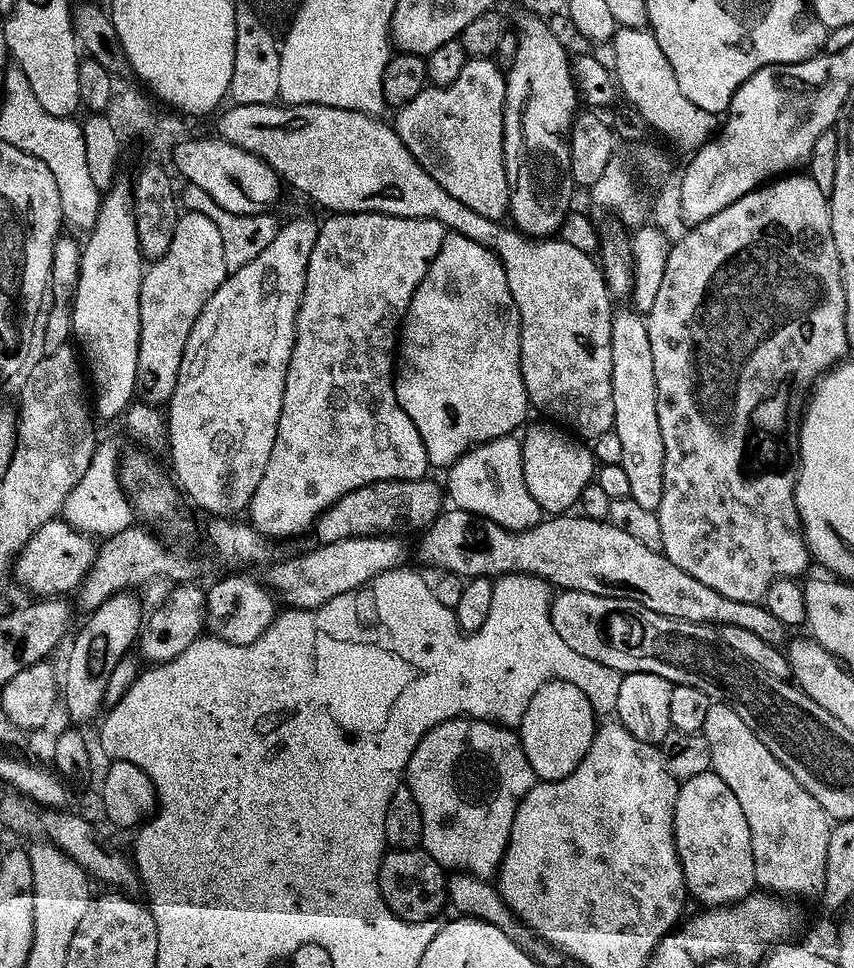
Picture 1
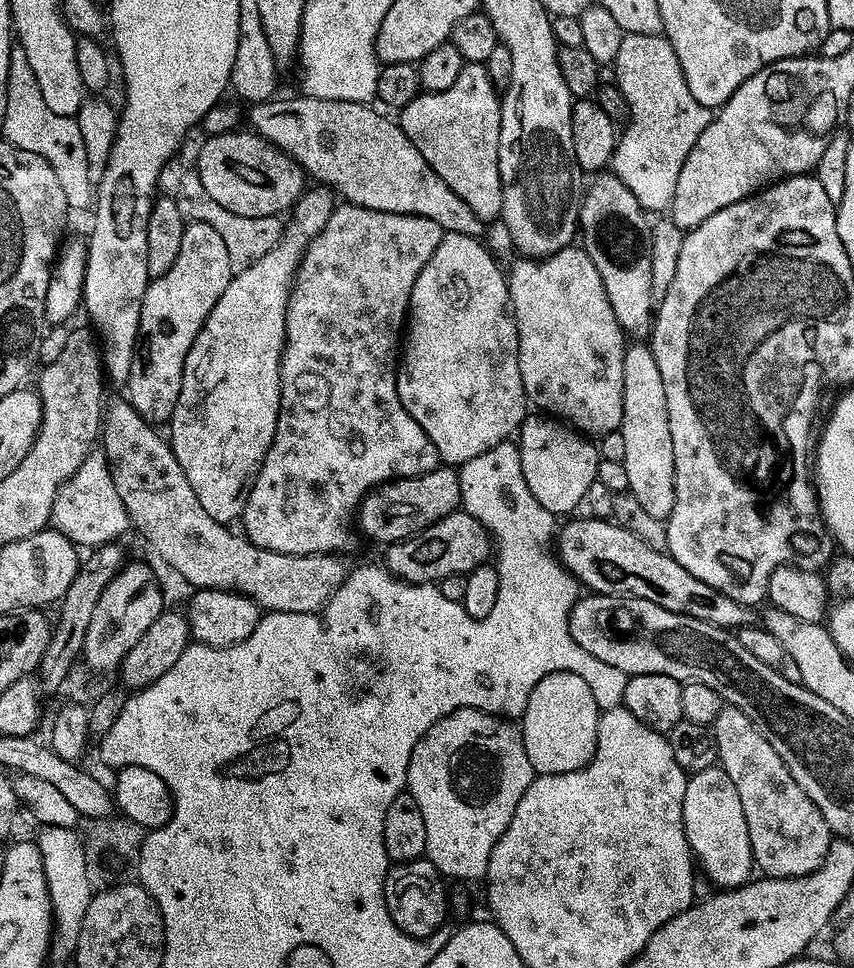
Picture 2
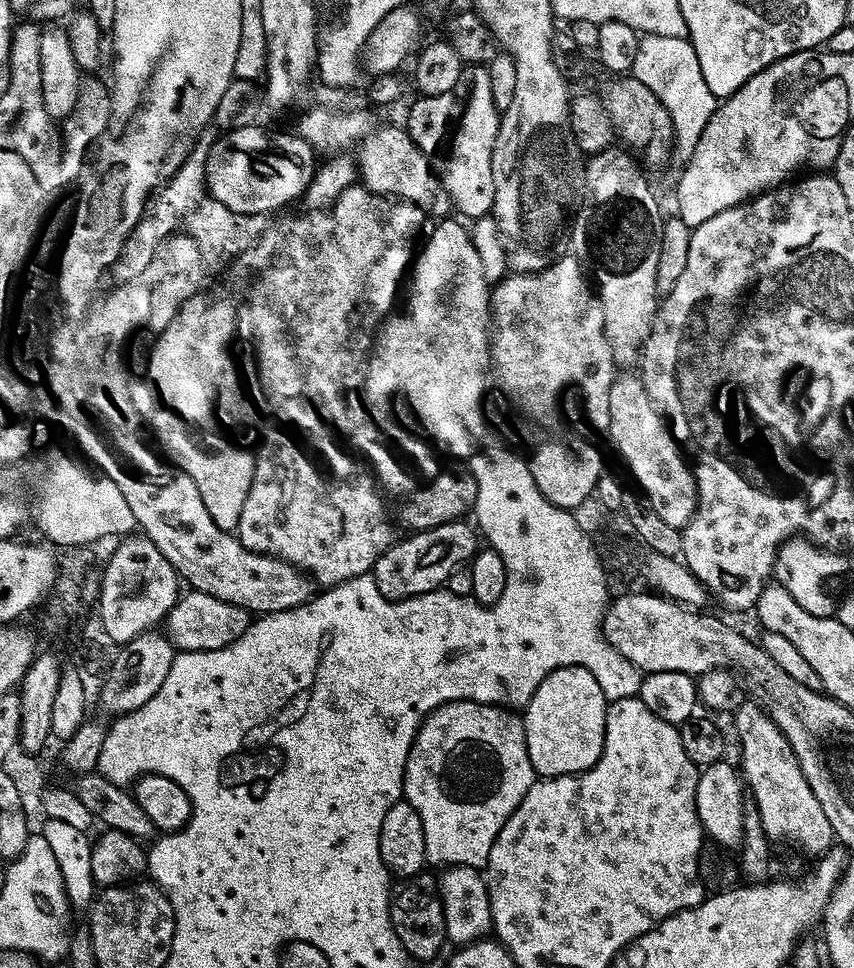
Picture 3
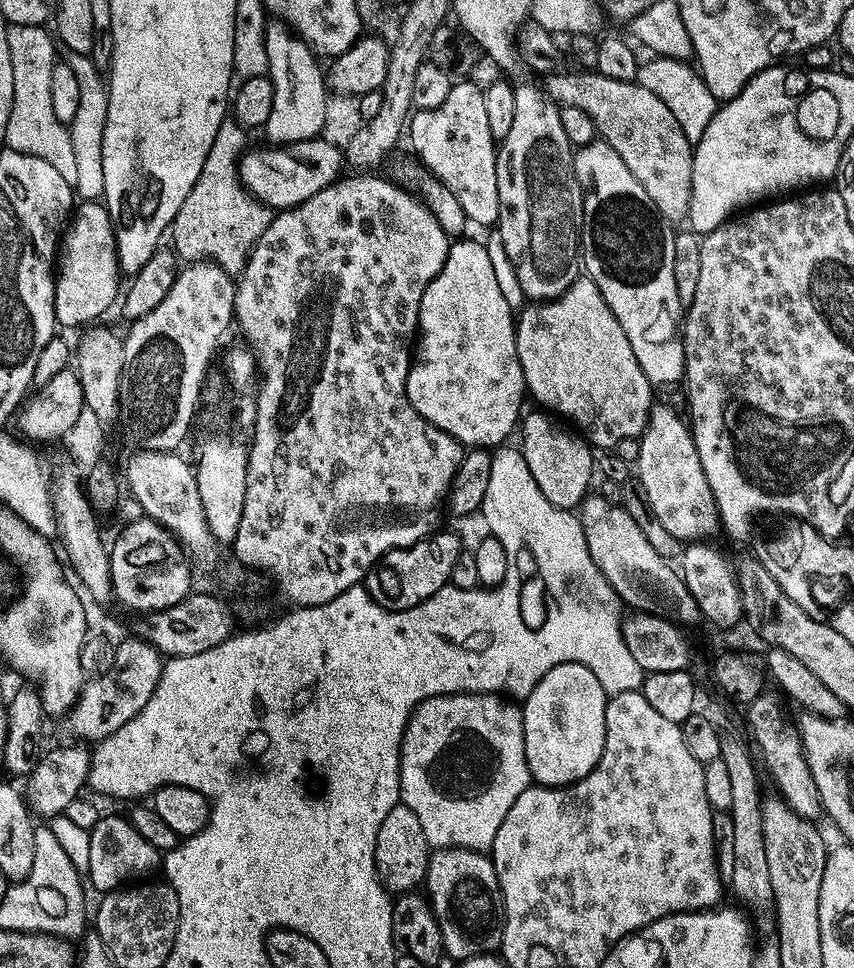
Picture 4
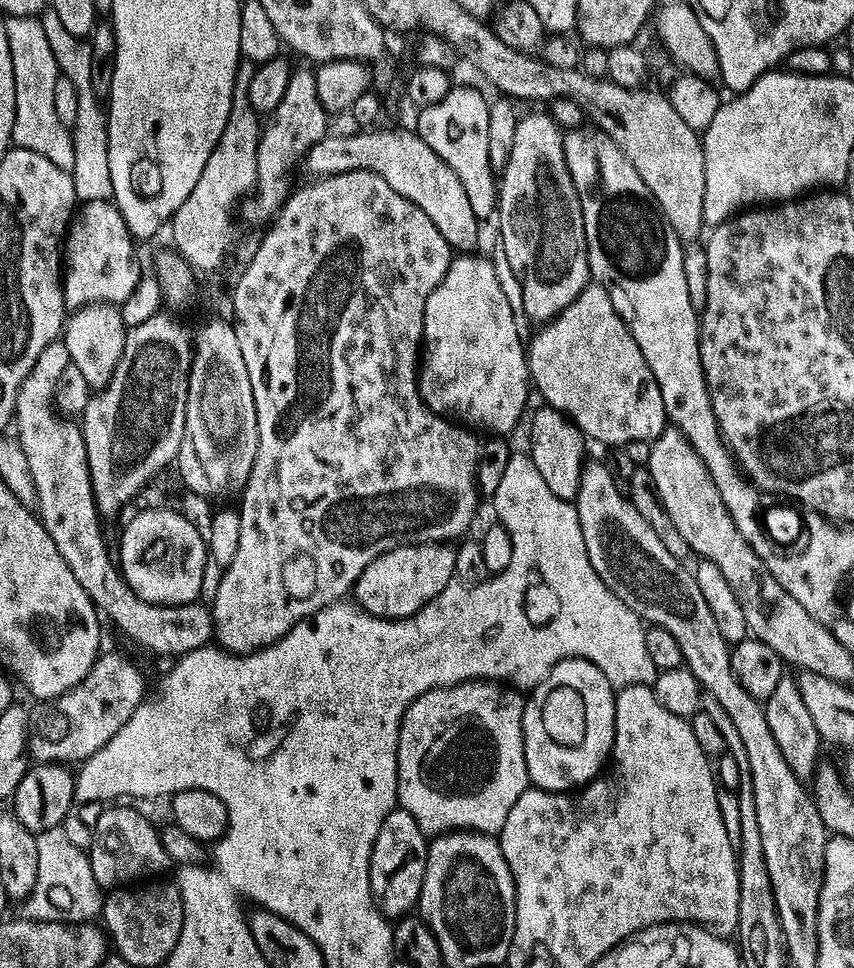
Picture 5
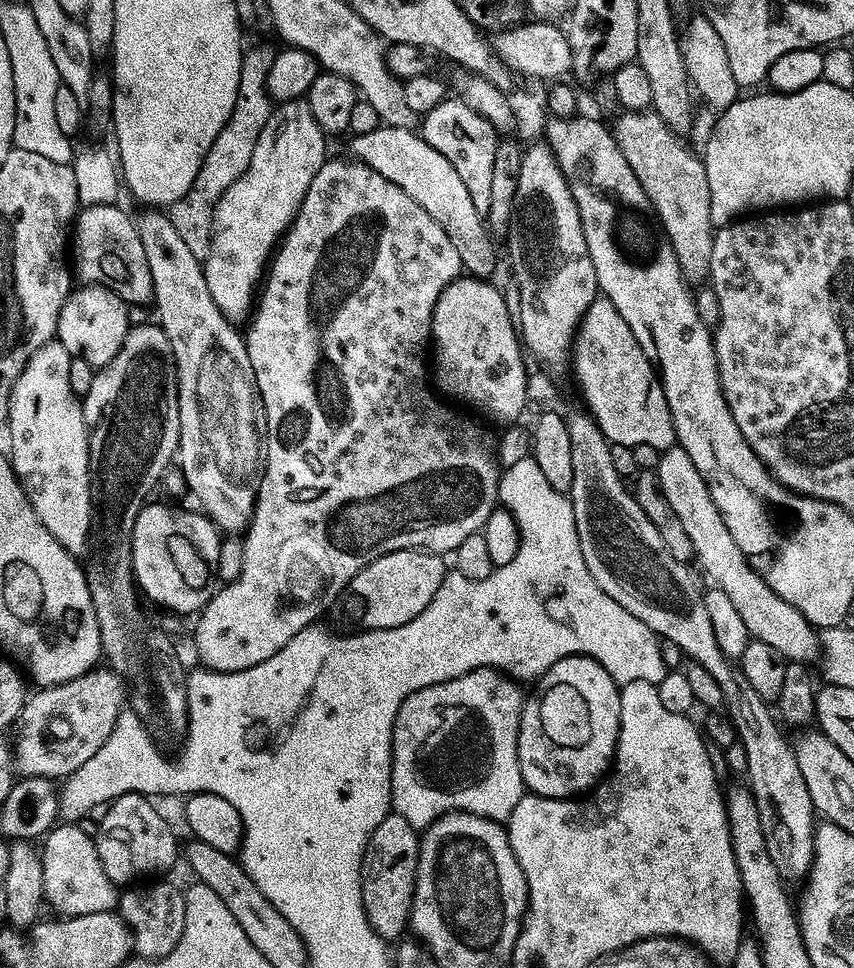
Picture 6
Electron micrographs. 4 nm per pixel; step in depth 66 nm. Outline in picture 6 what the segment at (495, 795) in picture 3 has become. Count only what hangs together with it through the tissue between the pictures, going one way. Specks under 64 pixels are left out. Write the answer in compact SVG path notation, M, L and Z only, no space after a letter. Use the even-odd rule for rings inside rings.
M475 668L472 672L466 673L464 676L459 676L453 680L447 680L441 684L435 684L434 686L426 686L428 692L424 689L418 690L414 694L410 694L412 700L408 701L408 704L402 702L402 706L398 710L396 715L396 721L394 722L394 730L392 731L392 811L398 813L402 818L406 818L406 822L410 822L410 826L414 826L418 830L429 828L435 820L440 816L444 816L447 812L469 812L475 816L485 816L488 820L499 820L501 822L507 821L509 814L514 810L514 806L518 806L518 802L526 794L524 786L524 779L522 778L522 770L520 769L520 763L518 762L518 734L520 733L520 715L524 712L524 702L526 699L525 693L520 693L521 685L517 681L513 680L511 676L495 669L495 668Z

